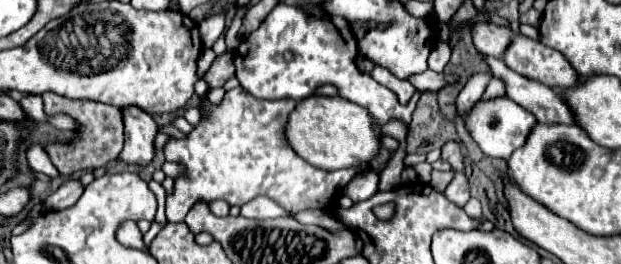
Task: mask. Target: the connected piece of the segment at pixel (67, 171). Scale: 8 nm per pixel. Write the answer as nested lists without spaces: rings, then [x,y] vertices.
[[[43,94],[43,102],[47,116],[67,114],[81,126],[75,140],[65,144],[53,142],[45,146],[45,152],[49,154],[53,166],[59,170],[61,176],[71,176],[73,172],[81,172],[81,170],[97,170],[109,160],[115,160],[119,156],[123,148],[123,112],[119,108],[99,102],[73,102],[57,94]]]

